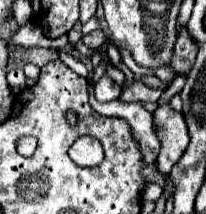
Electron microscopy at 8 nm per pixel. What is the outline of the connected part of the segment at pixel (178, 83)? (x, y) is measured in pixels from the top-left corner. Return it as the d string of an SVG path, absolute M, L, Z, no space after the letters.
M176 75L178 78L175 78L170 86L167 88L166 91L164 91L158 100L158 105L162 105L164 103L168 103L170 99L176 94L180 93L180 91L183 89L187 77L182 77L181 75Z

